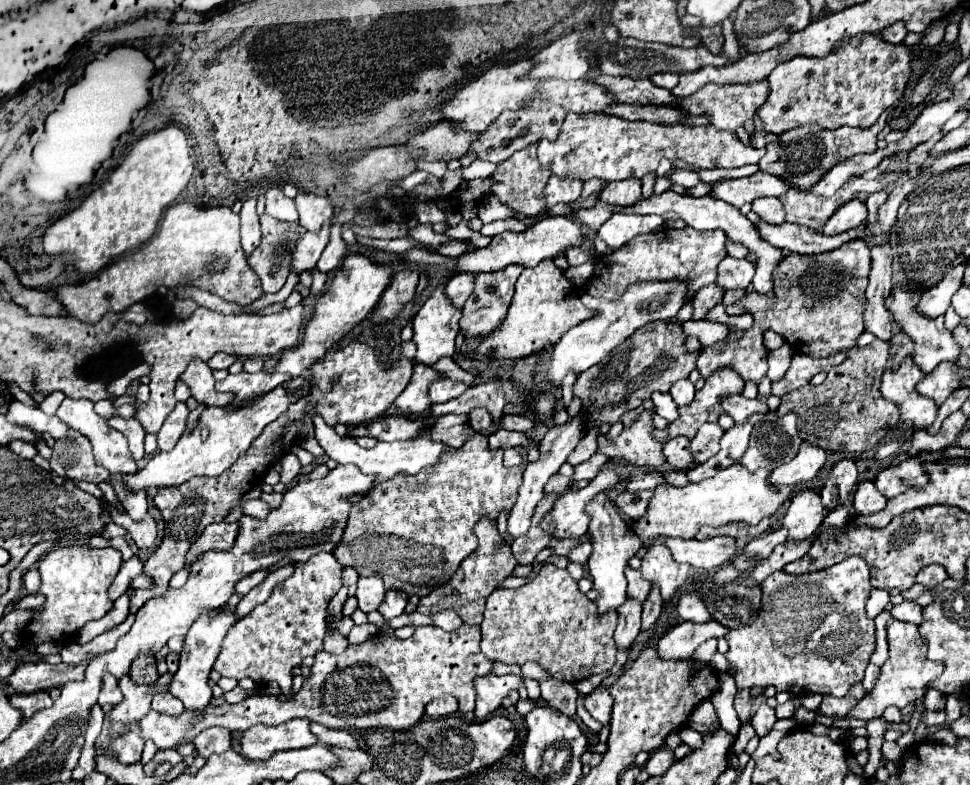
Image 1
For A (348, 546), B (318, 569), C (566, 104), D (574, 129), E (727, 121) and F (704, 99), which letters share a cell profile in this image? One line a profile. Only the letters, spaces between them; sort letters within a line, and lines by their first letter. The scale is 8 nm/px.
A
B
C
D
E F

